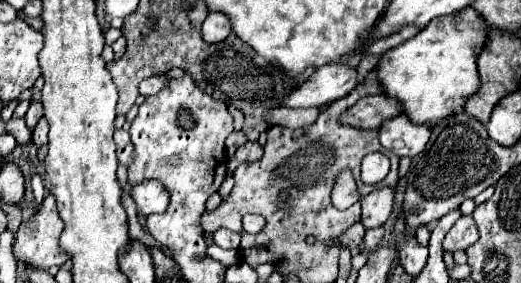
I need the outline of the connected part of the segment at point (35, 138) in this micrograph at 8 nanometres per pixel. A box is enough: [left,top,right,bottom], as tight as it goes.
[32,117,48,149]

